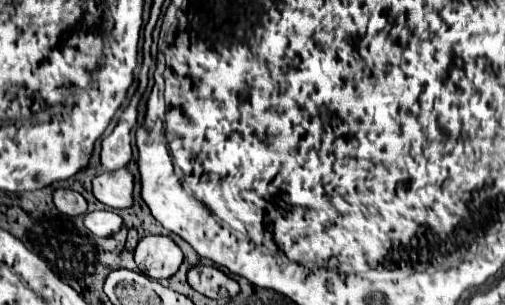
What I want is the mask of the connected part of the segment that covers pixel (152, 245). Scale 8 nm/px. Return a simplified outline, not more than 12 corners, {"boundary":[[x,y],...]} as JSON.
{"boundary":[[144,236],[136,266],[154,280],[176,274],[182,250],[168,236]]}

